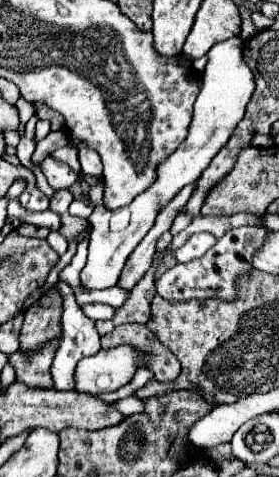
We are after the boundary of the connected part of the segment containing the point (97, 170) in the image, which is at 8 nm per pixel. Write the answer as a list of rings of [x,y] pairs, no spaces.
[[[69,138],[68,144],[77,149],[81,171],[84,175],[96,175],[96,177],[102,175],[102,163],[96,151],[88,148],[81,140]]]

